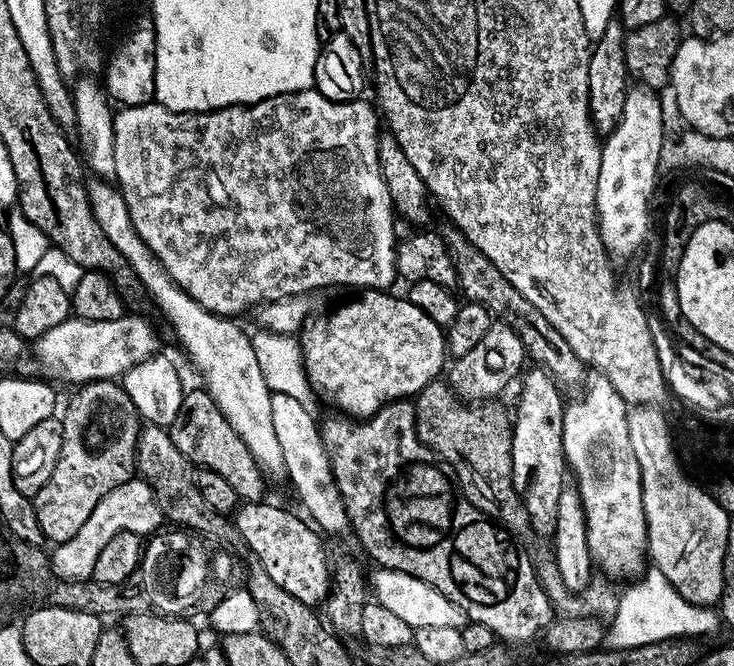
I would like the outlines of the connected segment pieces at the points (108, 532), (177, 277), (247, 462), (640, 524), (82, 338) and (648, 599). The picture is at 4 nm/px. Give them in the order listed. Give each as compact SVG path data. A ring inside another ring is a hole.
M143 478L127 480L125 484L110 490L110 494L101 498L98 506L94 506L90 518L86 518L86 522L82 522L82 530L78 530L78 534L74 534L74 538L57 544L51 549L52 571L64 582L87 580L94 570L94 562L98 558L98 554L104 549L106 542L110 542L110 538L114 538L114 534L137 532L144 538L155 533L160 528L159 524L162 524L160 504L156 501L150 485Z
M312 88L271 96L257 104L217 108L215 112L175 112L155 102L133 108L121 107L112 117L116 167L114 180L124 196L134 230L142 242L162 262L174 283L214 315L236 318L239 312L246 311L248 307L251 309L270 300L284 300L287 296L313 294L319 288L332 288L335 284L353 284L356 290L388 290L398 280L398 220L394 215L390 190L384 188L384 175L376 162L382 124L377 109L373 105L372 108L364 98L331 100ZM216 188L224 188L224 193L216 192Z
M203 387L185 391L182 406L178 406L178 414L174 414L174 422L167 425L174 446L187 458L193 466L209 468L214 474L226 478L234 489L234 494L244 502L260 502L265 499L264 480L266 473L252 456L246 442L235 432L234 427L215 404L214 398Z
M599 374L587 377L583 392L584 396L577 395L575 397L577 400L573 404L571 401L564 410L564 425L562 426L564 459L571 475L572 472L576 475L574 487L580 493L580 501L584 507L588 552L592 555L593 565L599 571L601 568L605 572L601 573L613 581L621 582L620 580L628 579L631 581L639 577L646 568L648 523L644 513L644 490L638 458L634 456L634 446L630 444L630 426L628 425L630 405L617 394L611 382Z
M131 314L119 316L110 322L90 322L70 318L58 326L54 326L54 330L46 330L46 334L42 334L34 341L34 348L36 348L36 360L40 363L41 370L45 372L43 375L45 377L53 376L53 378L48 377L53 381L69 380L72 386L88 384L92 380L116 380L123 377L124 373L134 366L138 366L138 362L148 360L158 352L155 330L142 317L131 316Z
M645 571L642 578L628 587L632 586L633 588L623 589L616 615L610 621L610 629L606 634L609 648L640 647L680 637L703 638L718 625L717 613L711 607L692 604L682 598L682 594L678 594L678 590L666 582L661 572Z

